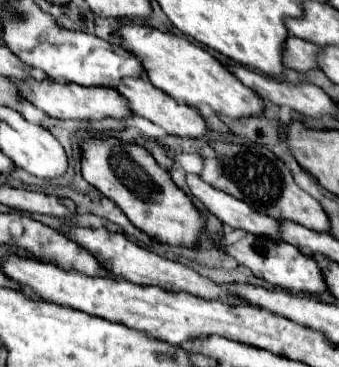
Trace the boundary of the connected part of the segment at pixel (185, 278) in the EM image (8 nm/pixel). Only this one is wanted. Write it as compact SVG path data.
M72 227L68 231L64 231L70 239L74 239L78 245L86 247L92 255L96 255L96 259L114 275L124 277L136 285L158 285L164 287L166 291L192 291L192 295L202 297L202 299L224 299L224 303L240 303L240 299L232 299L232 295L224 295L224 289L198 275L196 271L184 267L182 263L174 263L168 261L148 249L138 247L134 241L130 241L126 235L120 233L108 233L106 229L86 229L86 227Z

